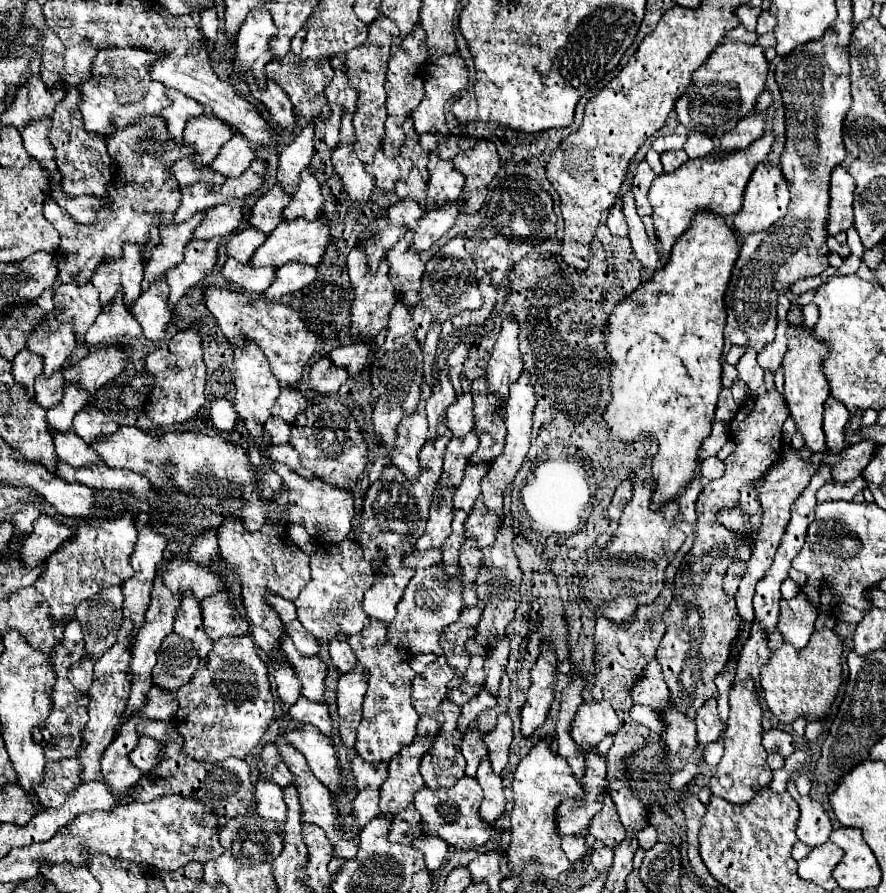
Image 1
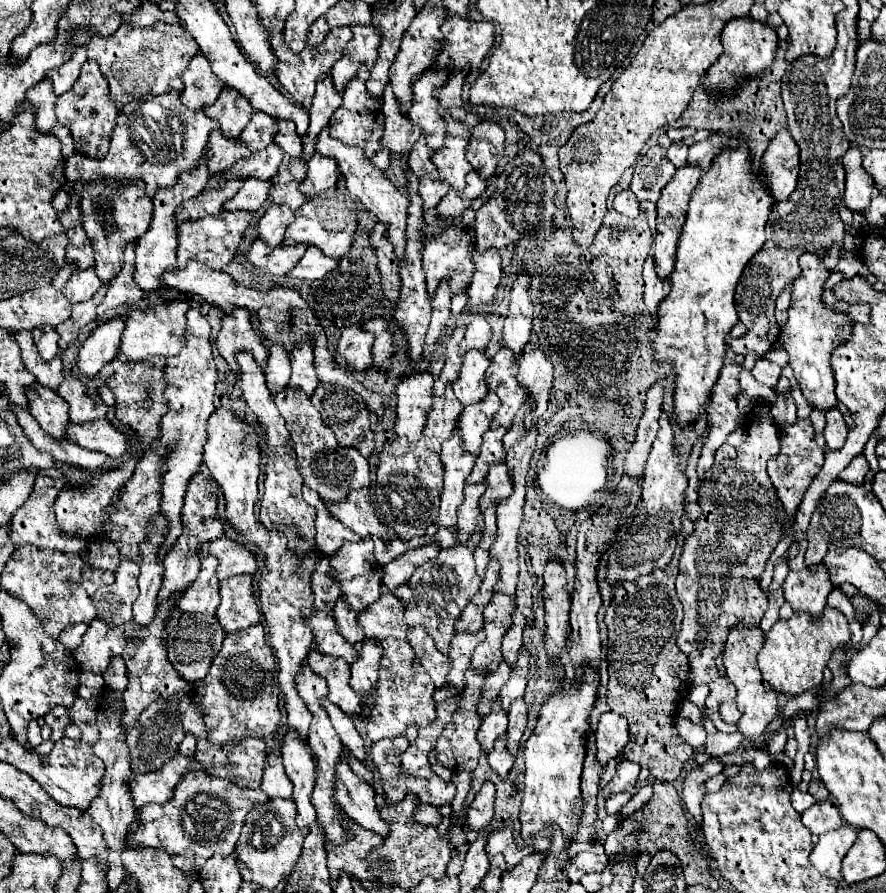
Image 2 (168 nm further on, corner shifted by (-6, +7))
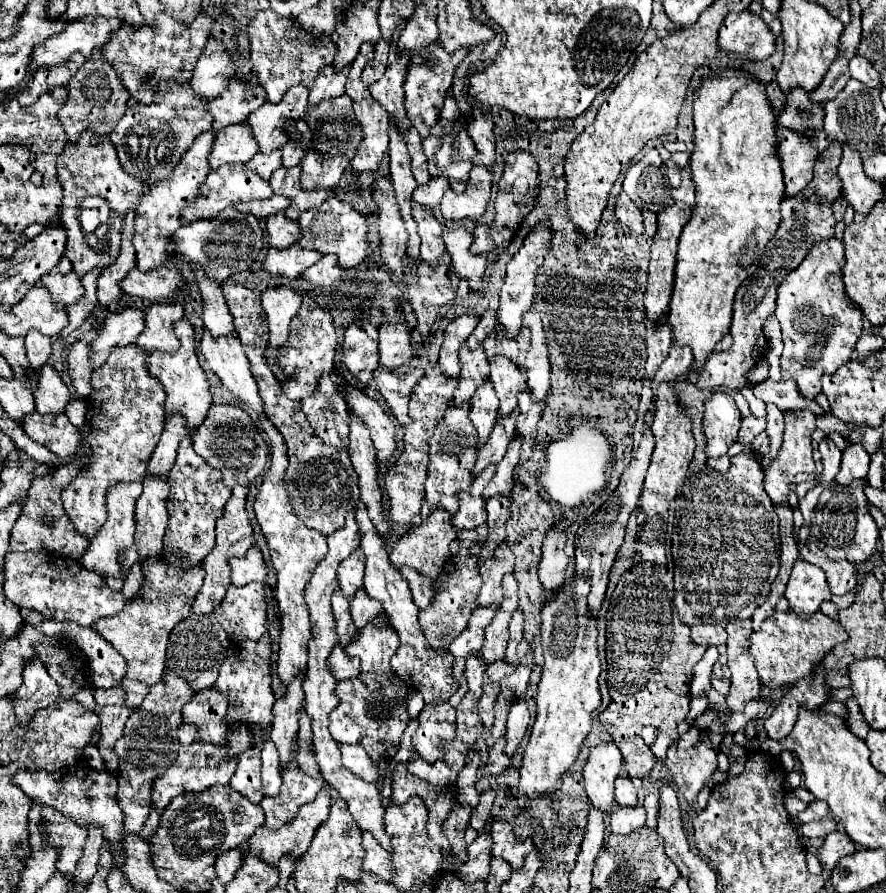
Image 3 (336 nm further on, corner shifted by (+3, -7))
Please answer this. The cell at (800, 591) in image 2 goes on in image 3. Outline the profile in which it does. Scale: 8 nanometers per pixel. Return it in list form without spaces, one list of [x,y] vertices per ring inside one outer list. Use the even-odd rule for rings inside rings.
[[[798,558],[794,562],[784,596],[790,604],[790,610],[798,614],[798,618],[808,618],[824,600],[830,600],[832,594],[828,590],[824,572],[814,564],[804,566],[804,560]]]

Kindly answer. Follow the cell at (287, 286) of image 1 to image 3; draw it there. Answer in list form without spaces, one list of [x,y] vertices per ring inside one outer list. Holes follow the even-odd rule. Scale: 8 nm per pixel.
[[[328,254],[328,256],[322,256],[320,262],[310,266],[300,278],[308,280],[314,286],[330,286],[340,276],[342,276],[342,268],[336,266],[336,256]]]

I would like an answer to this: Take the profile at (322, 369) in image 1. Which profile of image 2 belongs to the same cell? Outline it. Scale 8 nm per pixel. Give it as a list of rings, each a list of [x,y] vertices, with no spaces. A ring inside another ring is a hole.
[[[351,324],[343,330],[337,350],[345,356],[347,364],[353,370],[363,372],[373,366],[373,352],[371,352],[373,342],[375,342],[375,336],[367,332],[363,324]]]

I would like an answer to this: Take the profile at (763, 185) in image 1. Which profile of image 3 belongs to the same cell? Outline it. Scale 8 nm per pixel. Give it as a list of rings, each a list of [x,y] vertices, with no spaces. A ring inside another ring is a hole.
[[[778,128],[778,158],[784,174],[786,194],[784,198],[796,196],[812,178],[816,156],[832,142],[824,130],[816,132],[816,142],[810,142],[802,134],[796,134],[786,128]]]

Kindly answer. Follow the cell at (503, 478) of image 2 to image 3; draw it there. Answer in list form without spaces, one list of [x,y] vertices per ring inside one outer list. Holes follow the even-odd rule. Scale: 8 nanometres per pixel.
[[[512,440],[508,446],[508,452],[504,454],[502,462],[496,468],[496,474],[492,476],[490,484],[482,492],[484,500],[488,500],[494,494],[510,494],[514,486],[514,468],[518,466],[518,458],[520,458],[520,442]]]

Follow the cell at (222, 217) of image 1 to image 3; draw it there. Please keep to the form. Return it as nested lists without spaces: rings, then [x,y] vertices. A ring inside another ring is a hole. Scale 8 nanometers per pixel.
[[[272,196],[268,200],[250,200],[250,202],[240,202],[234,208],[240,210],[242,214],[254,214],[256,218],[266,218],[270,214],[276,214],[278,210],[284,210],[290,204],[288,198],[284,196]]]

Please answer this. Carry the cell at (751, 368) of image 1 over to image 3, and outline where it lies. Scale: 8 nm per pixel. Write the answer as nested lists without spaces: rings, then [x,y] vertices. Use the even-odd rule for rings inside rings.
[[[764,380],[760,384],[754,386],[754,396],[760,398],[766,404],[776,404],[782,412],[788,410],[812,410],[813,413],[824,415],[825,412],[816,402],[806,400],[798,394],[798,386],[794,380],[782,380],[782,382],[774,382],[774,380]]]

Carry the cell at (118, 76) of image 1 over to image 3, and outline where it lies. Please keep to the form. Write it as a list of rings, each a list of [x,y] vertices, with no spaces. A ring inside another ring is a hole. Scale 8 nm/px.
[[[204,12],[198,14],[192,26],[184,26],[172,16],[164,14],[158,26],[140,26],[138,30],[132,30],[130,24],[124,24],[116,34],[112,34],[112,38],[108,38],[100,52],[116,70],[130,98],[134,98],[138,104],[148,104],[156,96],[162,80],[188,82],[192,78],[198,56],[210,38],[210,26],[212,20]]]

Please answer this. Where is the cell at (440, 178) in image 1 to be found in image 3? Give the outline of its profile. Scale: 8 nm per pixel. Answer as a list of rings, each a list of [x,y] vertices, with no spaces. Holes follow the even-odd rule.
[[[452,96],[446,98],[438,124],[432,126],[430,136],[424,140],[424,154],[428,158],[428,172],[432,178],[446,176],[450,180],[450,188],[456,190],[456,194],[460,194],[466,188],[466,180],[468,180],[468,172],[472,168],[472,158],[476,156],[476,148],[466,132],[466,118],[458,110],[456,100]]]

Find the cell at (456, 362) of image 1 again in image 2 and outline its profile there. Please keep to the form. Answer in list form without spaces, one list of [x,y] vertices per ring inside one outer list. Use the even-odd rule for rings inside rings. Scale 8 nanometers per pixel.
[[[475,318],[465,332],[465,338],[461,342],[461,352],[467,352],[469,348],[487,348],[491,340],[491,326],[483,318]]]

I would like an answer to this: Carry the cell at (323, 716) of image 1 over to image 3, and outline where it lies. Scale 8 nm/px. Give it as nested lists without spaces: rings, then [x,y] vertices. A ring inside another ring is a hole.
[[[338,744],[342,750],[342,764],[356,776],[364,778],[366,782],[376,782],[378,780],[378,770],[372,764],[370,756],[360,748],[360,746],[350,746],[350,744]]]

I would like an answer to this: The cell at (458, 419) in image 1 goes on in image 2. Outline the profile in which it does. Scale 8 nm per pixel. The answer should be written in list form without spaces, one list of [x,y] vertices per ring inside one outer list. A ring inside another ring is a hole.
[[[469,350],[463,356],[463,366],[457,382],[453,384],[455,396],[463,406],[481,402],[487,394],[485,370],[489,368],[489,358],[483,350]]]

